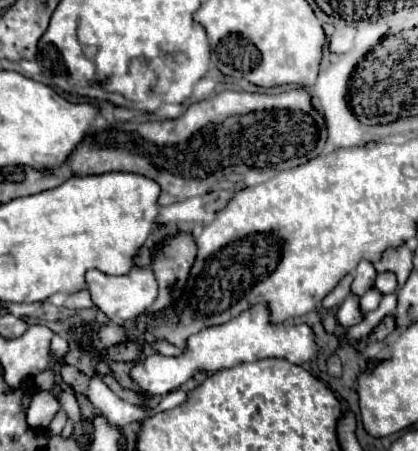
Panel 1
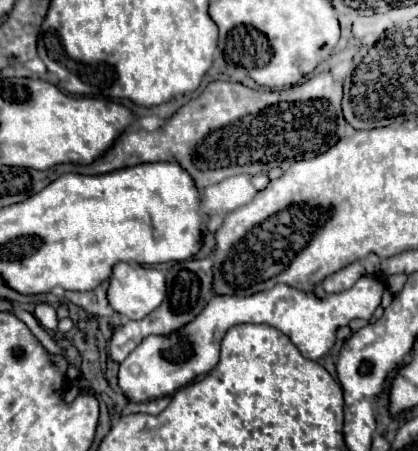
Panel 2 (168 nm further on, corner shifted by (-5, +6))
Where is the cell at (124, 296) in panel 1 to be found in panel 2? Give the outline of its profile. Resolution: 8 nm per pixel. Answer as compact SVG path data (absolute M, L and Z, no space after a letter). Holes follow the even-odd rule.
M120 262L112 268L108 302L124 318L140 320L156 310L166 292L164 274L156 268Z

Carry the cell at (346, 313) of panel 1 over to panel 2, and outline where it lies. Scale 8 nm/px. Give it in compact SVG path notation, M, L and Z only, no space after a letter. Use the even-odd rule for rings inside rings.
M362 276L350 290L346 290L342 294L328 294L324 300L318 300L314 294L300 292L300 290L290 288L286 284L276 284L274 288L252 294L252 296L214 296L208 302L208 306L200 312L200 316L196 316L196 320L186 324L180 332L176 332L172 336L148 336L148 338L144 338L142 344L138 344L128 354L128 358L124 362L120 362L118 384L120 384L122 392L132 402L146 402L146 400L170 396L176 390L180 390L182 386L194 382L198 376L206 376L218 364L218 360L220 360L220 342L222 342L224 334L232 326L240 326L240 324L268 324L268 326L280 330L282 334L286 334L304 358L320 360L334 346L338 326L346 326L354 318L364 318L364 320L372 318L374 310L380 306L380 298L382 298L384 288L386 288L386 284L380 276Z

